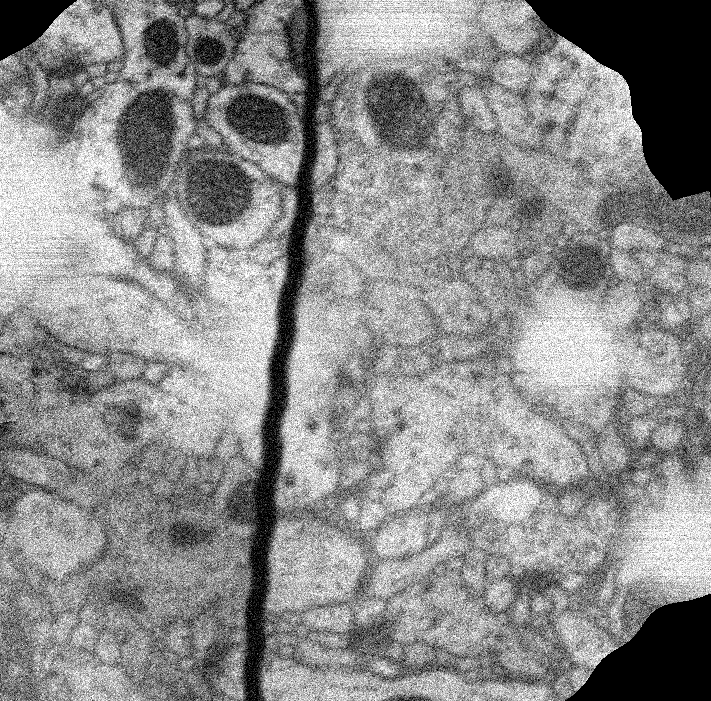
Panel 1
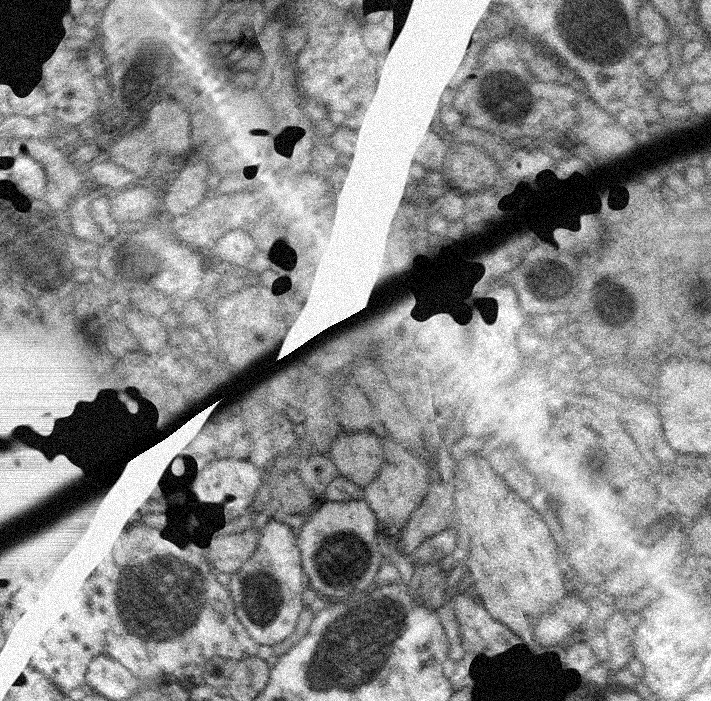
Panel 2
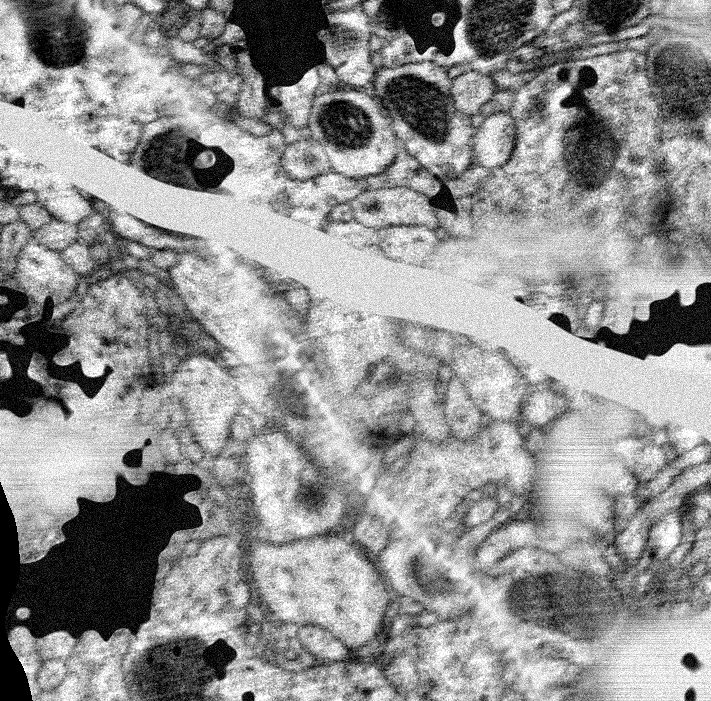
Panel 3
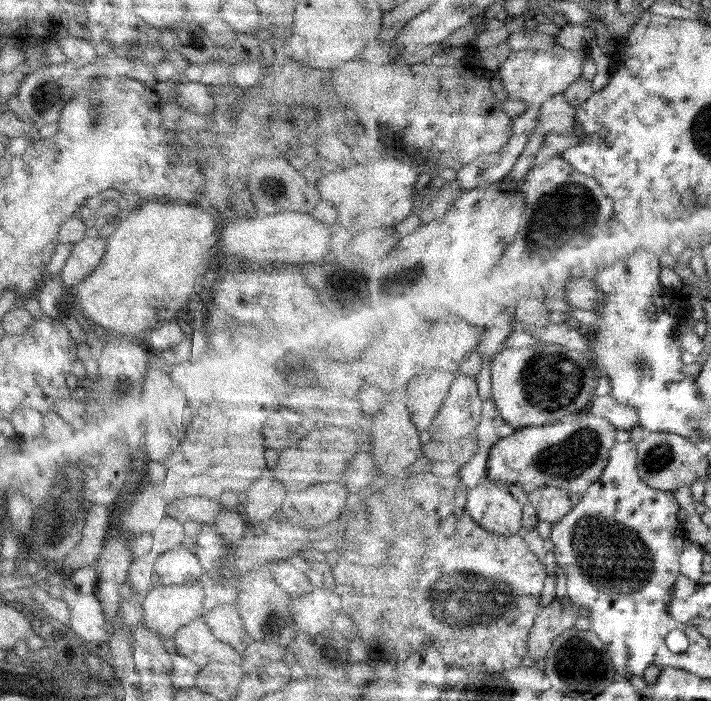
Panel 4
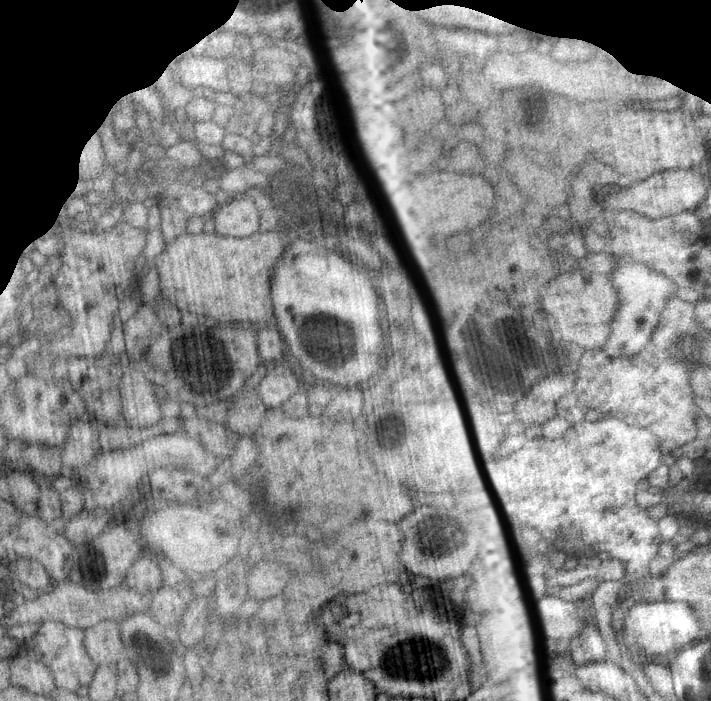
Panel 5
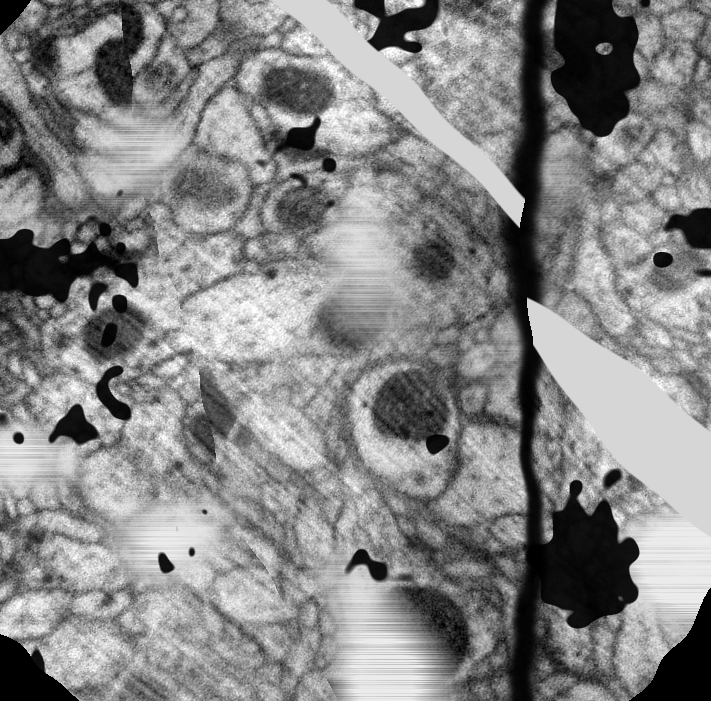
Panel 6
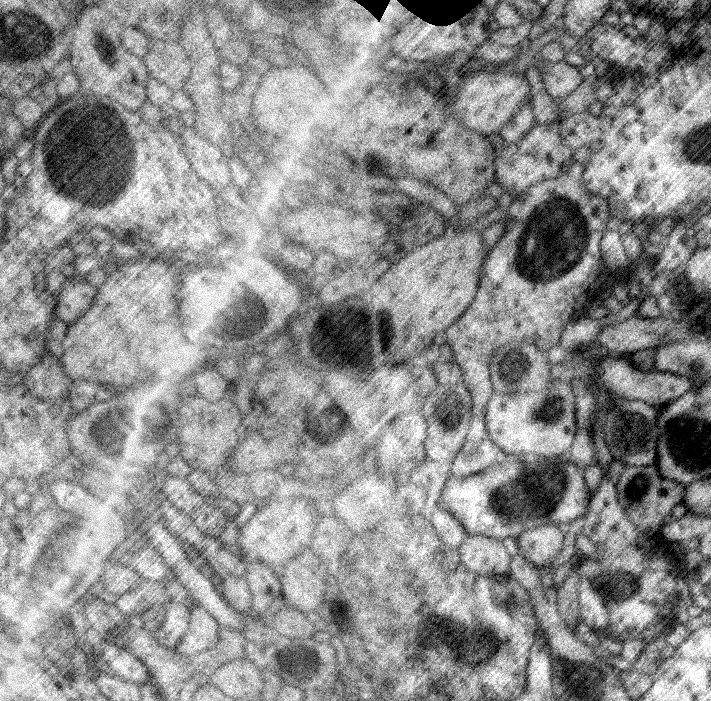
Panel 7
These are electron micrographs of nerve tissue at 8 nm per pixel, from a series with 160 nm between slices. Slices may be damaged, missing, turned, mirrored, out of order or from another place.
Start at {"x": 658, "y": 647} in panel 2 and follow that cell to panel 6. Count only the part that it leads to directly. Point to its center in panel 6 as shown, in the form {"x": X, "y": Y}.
{"x": 110, "y": 485}

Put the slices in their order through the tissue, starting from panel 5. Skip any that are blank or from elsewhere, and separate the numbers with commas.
5, 6, 7, 3, 4, 1, 2

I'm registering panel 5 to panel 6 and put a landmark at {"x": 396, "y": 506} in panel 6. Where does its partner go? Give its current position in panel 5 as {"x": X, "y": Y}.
{"x": 350, "y": 242}

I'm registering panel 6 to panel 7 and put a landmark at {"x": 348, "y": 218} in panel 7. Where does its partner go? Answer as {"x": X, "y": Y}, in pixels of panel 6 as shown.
{"x": 254, "y": 431}

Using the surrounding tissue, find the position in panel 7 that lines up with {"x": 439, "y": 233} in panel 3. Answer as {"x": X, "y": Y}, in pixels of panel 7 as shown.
{"x": 410, "y": 472}

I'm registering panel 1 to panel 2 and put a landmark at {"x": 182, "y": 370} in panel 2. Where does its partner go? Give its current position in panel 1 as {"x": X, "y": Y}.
{"x": 435, "y": 243}

